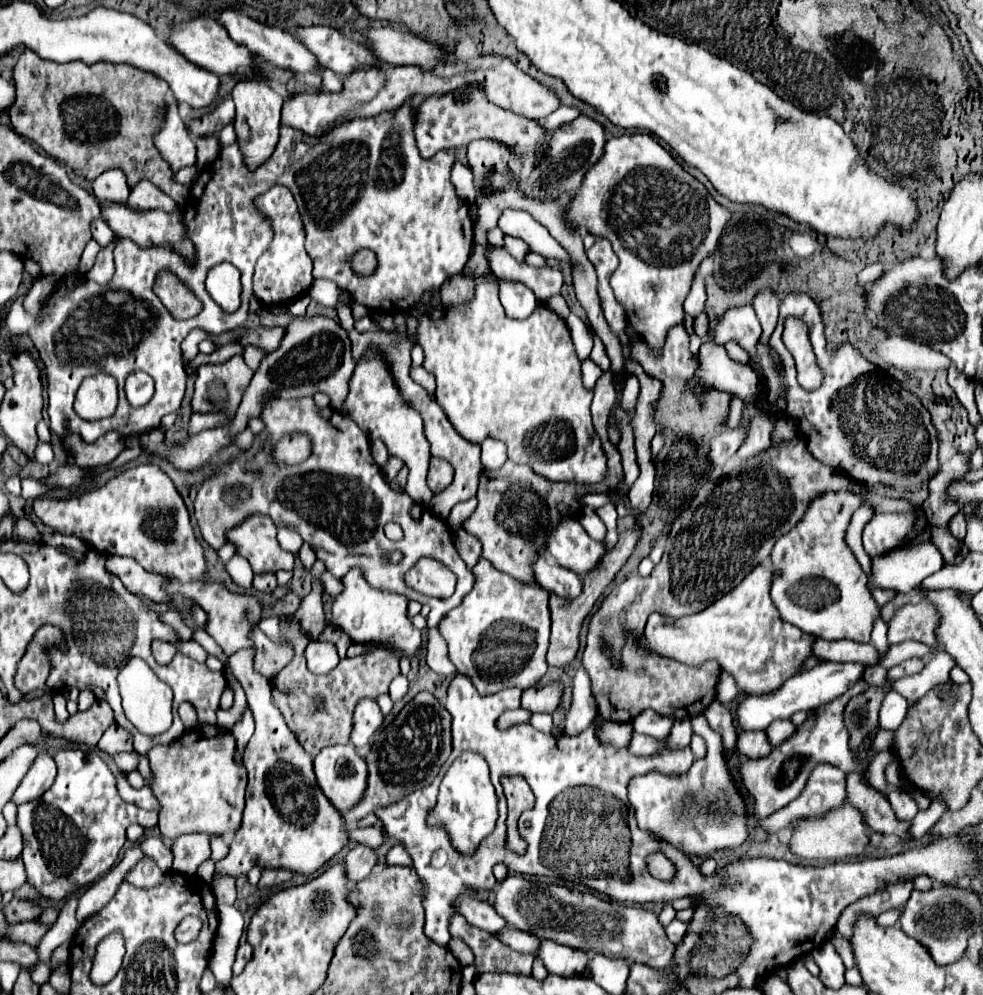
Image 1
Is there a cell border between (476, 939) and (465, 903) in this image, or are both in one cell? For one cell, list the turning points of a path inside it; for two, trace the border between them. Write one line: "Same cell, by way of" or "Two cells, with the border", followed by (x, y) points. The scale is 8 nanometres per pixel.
Two cells, with the border (457, 913), (462, 914), (472, 926), (496, 937)

